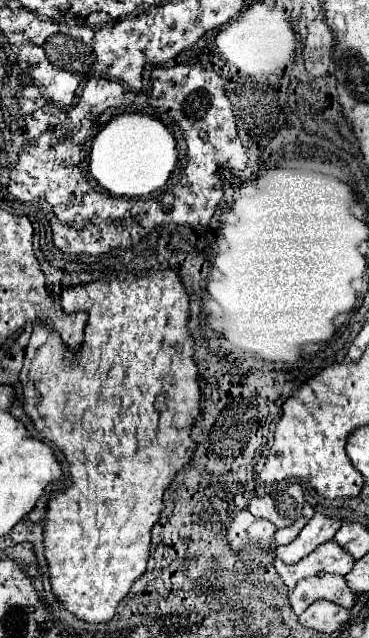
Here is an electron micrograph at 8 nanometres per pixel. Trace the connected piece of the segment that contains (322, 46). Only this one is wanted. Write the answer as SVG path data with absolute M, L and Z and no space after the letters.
M314 19L308 25L306 41L304 41L304 65L306 71L314 77L322 77L328 73L332 63L332 47L334 35L324 19Z

